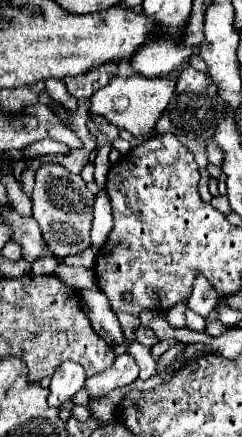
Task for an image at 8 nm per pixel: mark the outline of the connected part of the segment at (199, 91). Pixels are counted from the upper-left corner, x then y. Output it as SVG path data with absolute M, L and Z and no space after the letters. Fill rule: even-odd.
M187 65L179 79L177 79L177 89L175 95L171 97L169 105L165 107L165 111L161 113L159 121L155 123L153 133L155 135L165 135L165 133L173 133L173 135L183 135L189 139L199 139L199 141L211 141L219 121L225 117L225 101L219 97L219 89L217 85L209 79L207 73L195 71L191 65Z

